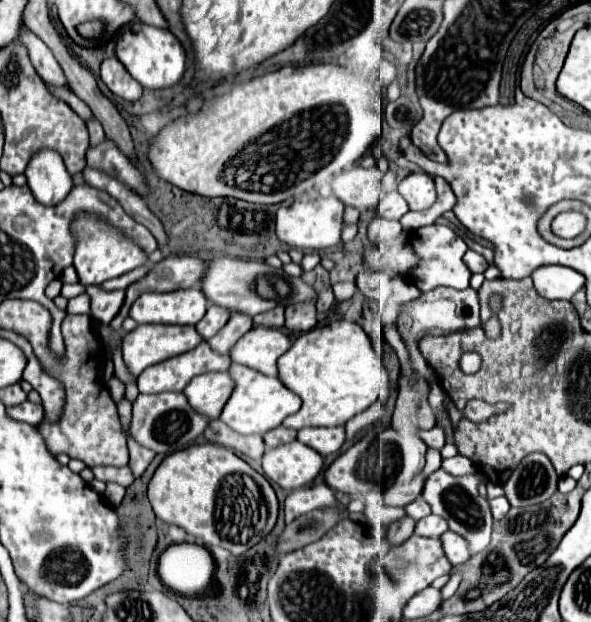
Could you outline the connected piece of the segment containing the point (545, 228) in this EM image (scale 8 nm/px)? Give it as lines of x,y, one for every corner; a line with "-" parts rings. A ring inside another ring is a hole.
563,200
563,202
559,202
559,204
551,206
551,208
541,216
541,220
539,220
539,234
541,234
547,242
553,242
553,244
557,244
557,242
559,242
559,240
557,240
557,236
551,232
551,220
553,220
559,212
569,210
569,206
571,206
571,202
569,202
569,200

